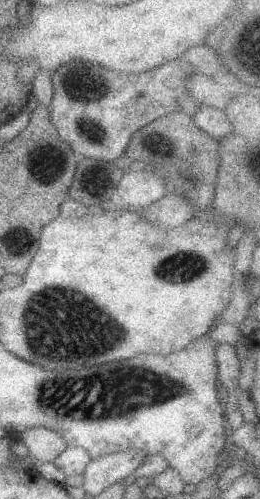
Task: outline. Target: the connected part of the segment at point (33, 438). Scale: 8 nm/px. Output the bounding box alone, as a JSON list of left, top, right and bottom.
[19,427,69,463]

